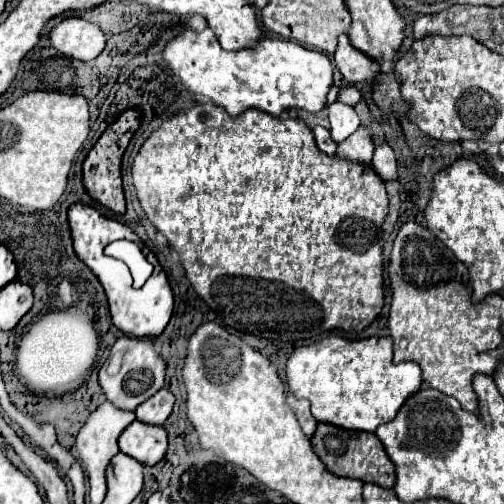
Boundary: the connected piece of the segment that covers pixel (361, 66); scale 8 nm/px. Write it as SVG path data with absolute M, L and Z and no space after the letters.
M339 36L337 40L337 50L335 50L335 64L339 68L339 72L343 74L343 78L351 84L355 82L365 82L365 80L373 80L379 72L379 64L367 56L363 56L363 52L355 50L349 42L347 36Z

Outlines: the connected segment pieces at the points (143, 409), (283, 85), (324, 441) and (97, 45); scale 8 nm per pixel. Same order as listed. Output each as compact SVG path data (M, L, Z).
M161 388L155 396L139 404L139 408L135 410L135 416L139 422L145 422L145 424L163 424L173 410L173 402L175 402L175 396L167 388Z
M211 28L203 32L185 30L165 46L163 58L193 94L209 98L225 108L229 116L239 116L249 108L263 110L271 116L279 116L289 108L319 112L327 106L327 94L333 86L333 64L327 54L287 40L265 38L253 50L227 52Z
M319 424L315 436L311 438L315 454L335 476L359 478L361 482L373 482L381 488L393 488L397 480L395 464L389 460L383 444L375 434L369 432L347 432L345 428L335 428L331 424Z
M67 18L51 30L51 46L77 60L95 60L105 48L107 36L103 30L83 18Z

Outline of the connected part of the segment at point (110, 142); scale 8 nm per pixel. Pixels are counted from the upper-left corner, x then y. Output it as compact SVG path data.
M125 110L105 132L103 136L97 140L97 144L93 146L93 150L89 152L89 156L83 162L83 184L87 188L87 192L103 206L111 208L117 214L125 212L125 198L123 198L123 186L121 186L121 158L123 152L127 150L135 130L141 124L141 110Z

